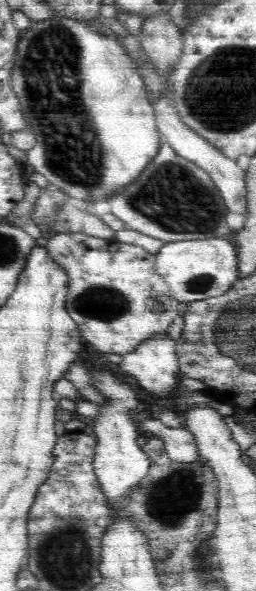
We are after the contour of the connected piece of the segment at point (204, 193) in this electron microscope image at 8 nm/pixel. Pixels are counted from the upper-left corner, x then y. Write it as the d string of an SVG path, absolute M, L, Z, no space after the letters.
M161 139L160 149L156 152L152 161L140 172L140 175L125 185L120 191L109 195L105 200L110 205L110 213L124 222L128 229L134 229L140 233L145 233L154 239L160 239L165 243L172 241L188 241L208 239L209 232L216 231L214 235L222 238L228 233L228 227L220 227L217 224L226 219L228 212L219 189L212 181L210 175L193 161L178 155L166 140Z

